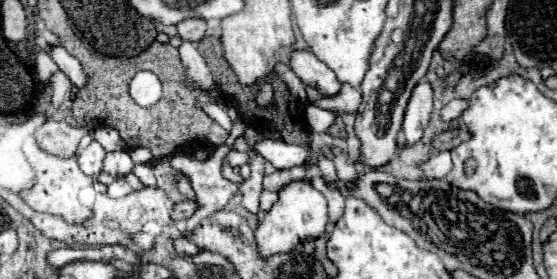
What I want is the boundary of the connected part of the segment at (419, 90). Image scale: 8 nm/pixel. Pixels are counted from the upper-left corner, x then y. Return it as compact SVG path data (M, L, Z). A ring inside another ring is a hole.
M422 79L410 97L402 123L402 131L408 147L414 147L422 139L422 133L430 119L430 111L432 111L432 87L428 85L426 79Z

